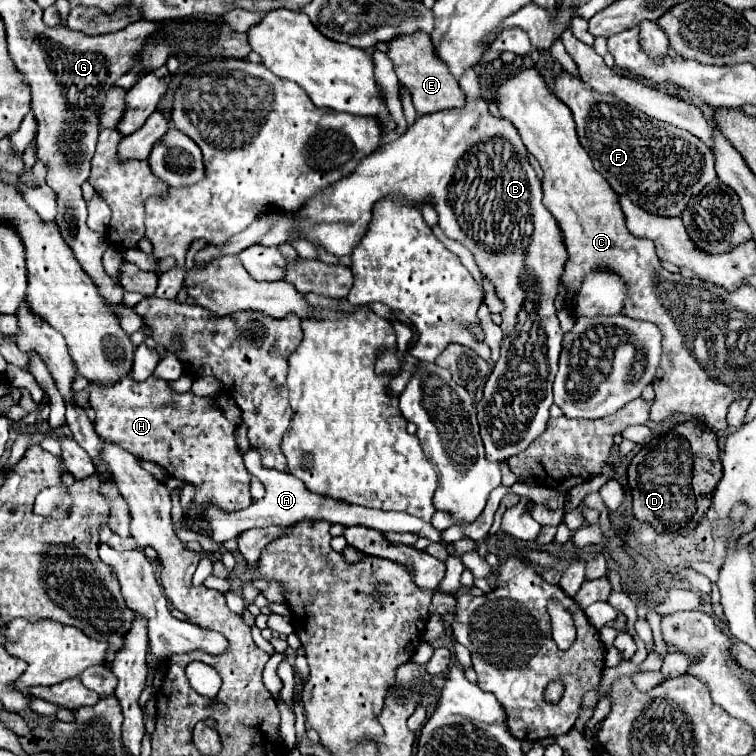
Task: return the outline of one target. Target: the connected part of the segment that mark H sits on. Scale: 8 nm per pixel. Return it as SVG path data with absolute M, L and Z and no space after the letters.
M126 376L112 386L90 384L88 392L90 392L90 406L96 412L94 428L98 436L114 444L120 444L124 450L132 452L138 460L152 460L160 464L174 478L196 484L198 486L198 492L194 498L196 502L212 500L226 512L236 512L252 504L250 474L242 462L242 456L234 440L236 426L224 418L224 414L220 412L220 408L216 408L216 404L212 404L214 398L196 396L192 392L180 394L172 390L168 380L162 380L156 376L150 376L144 382L136 382L134 378Z

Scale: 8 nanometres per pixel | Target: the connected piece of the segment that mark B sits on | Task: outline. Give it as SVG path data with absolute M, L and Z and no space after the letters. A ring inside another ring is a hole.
M468 70L460 78L460 90L466 96L462 108L418 116L418 120L408 128L404 136L380 146L374 154L364 158L350 176L336 182L330 190L322 192L320 196L310 198L298 210L300 216L306 216L302 222L276 224L272 232L268 232L258 244L278 246L282 242L292 240L290 232L298 232L310 242L322 244L334 256L348 256L358 244L358 240L364 236L376 200L388 194L404 194L414 204L430 200L430 204L436 206L440 212L440 228L444 230L444 234L460 242L474 254L482 276L488 278L490 284L494 284L496 296L504 302L504 340L500 358L494 364L494 370L484 386L482 400L476 404L486 456L490 462L500 462L514 454L520 454L536 436L540 436L546 430L546 422L550 418L548 408L552 406L552 380L558 370L558 356L564 340L560 322L556 318L554 298L568 254L562 246L562 234L556 224L556 218L542 204L542 184L528 162L528 150L520 140L516 126L508 118L496 118L490 114L488 100L482 96L482 88L474 70Z

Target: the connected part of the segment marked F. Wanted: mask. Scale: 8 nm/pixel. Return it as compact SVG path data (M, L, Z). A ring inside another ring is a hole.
M568 72L556 76L554 94L572 110L580 144L590 154L594 168L620 196L628 196L646 212L680 216L688 200L716 180L712 150L690 132L652 120L612 94L598 94Z

